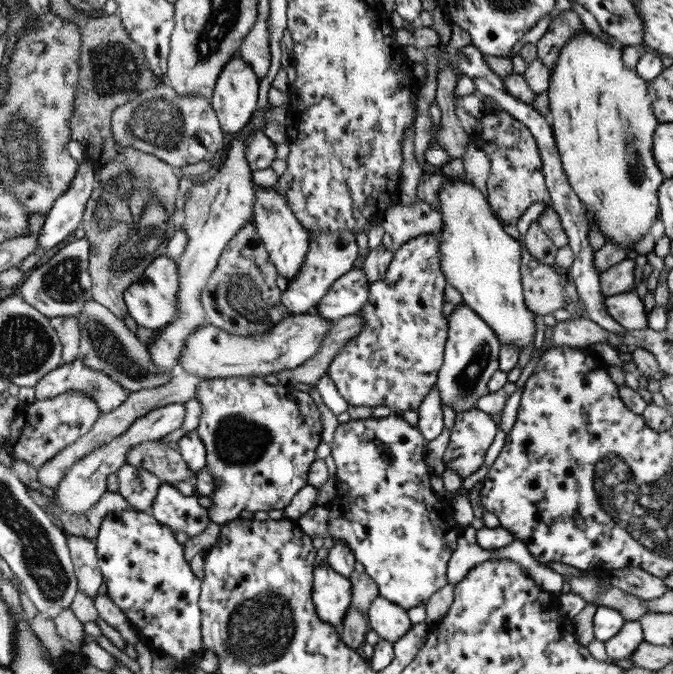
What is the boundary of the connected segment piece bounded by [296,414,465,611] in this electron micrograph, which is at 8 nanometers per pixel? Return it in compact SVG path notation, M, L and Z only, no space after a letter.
M396 414L338 425L330 455L337 467L335 497L296 520L310 537L330 536L345 543L374 579L379 594L407 611L426 605L434 592L448 584L448 560L465 529L454 519L450 503L432 506L440 499L431 488L434 474L424 460L427 443L415 426Z

